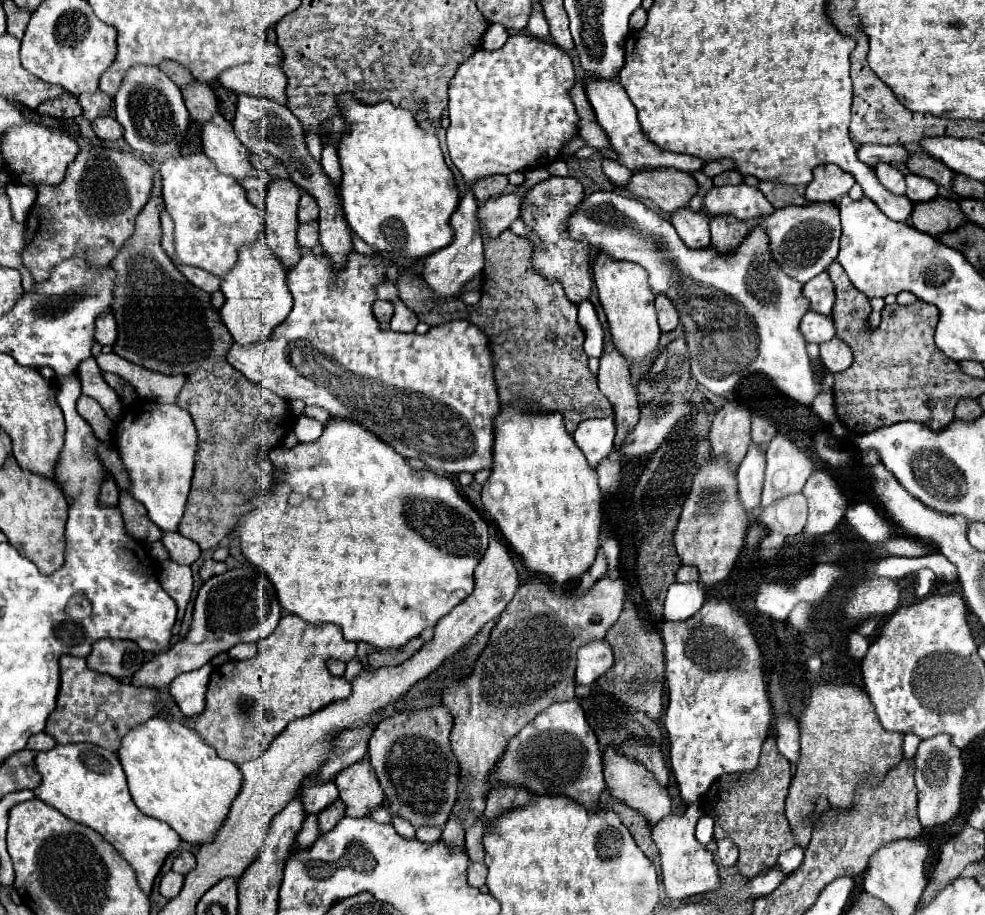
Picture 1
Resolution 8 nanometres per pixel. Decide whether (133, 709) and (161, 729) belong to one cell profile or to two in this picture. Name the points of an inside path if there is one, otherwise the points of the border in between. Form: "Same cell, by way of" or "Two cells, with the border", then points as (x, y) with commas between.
Two cells, with the border (117, 753), (121, 747), (122, 739), (133, 728), (144, 724), (155, 716), (161, 715)

